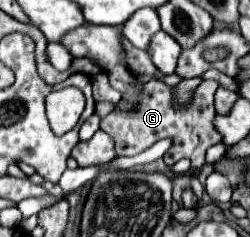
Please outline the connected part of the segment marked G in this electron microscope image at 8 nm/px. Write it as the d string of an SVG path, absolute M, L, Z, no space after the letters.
M150 80L142 86L138 102L130 110L112 110L100 124L104 132L108 132L116 142L118 156L134 156L148 148L153 143L166 137L173 139L170 150L166 152L168 162L178 162L180 158L188 158L192 162L190 170L196 170L206 163L206 150L220 142L220 134L214 130L212 120L216 116L214 110L214 92L218 88L216 80L204 80L196 94L194 102L188 108L176 110L172 106L172 92L170 86L166 86L160 80Z

